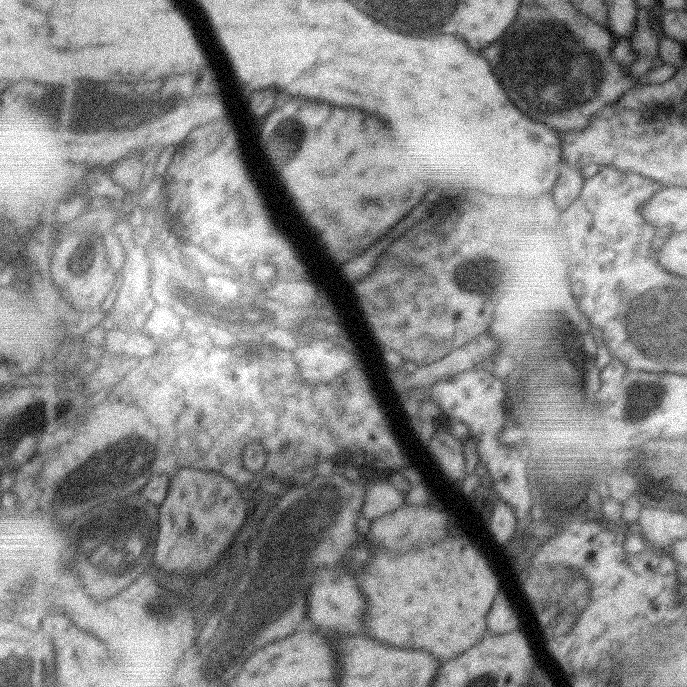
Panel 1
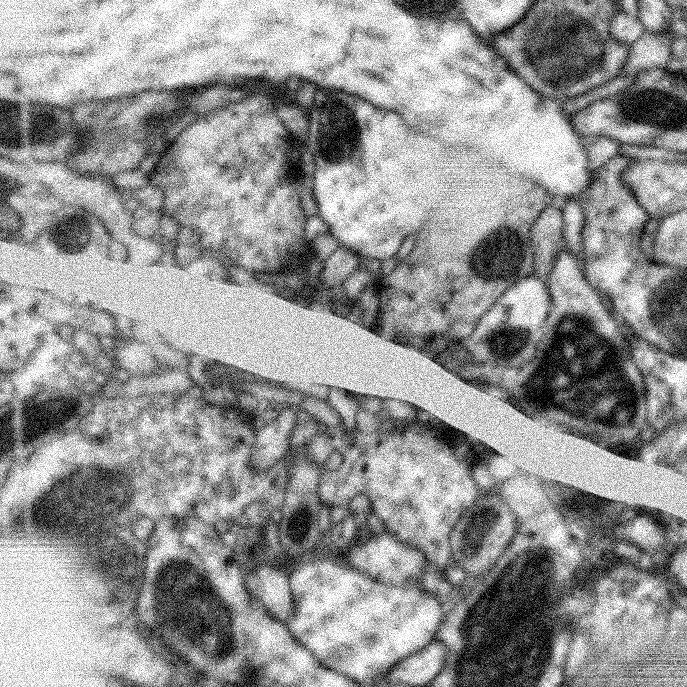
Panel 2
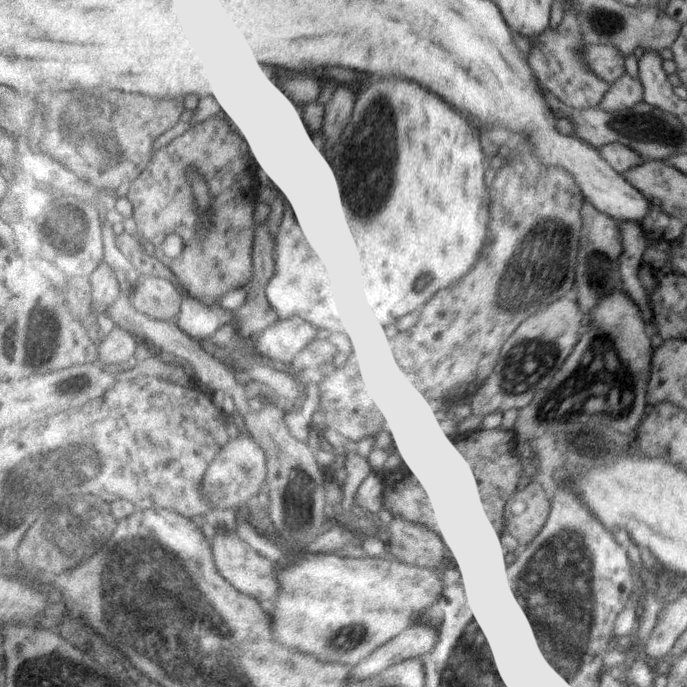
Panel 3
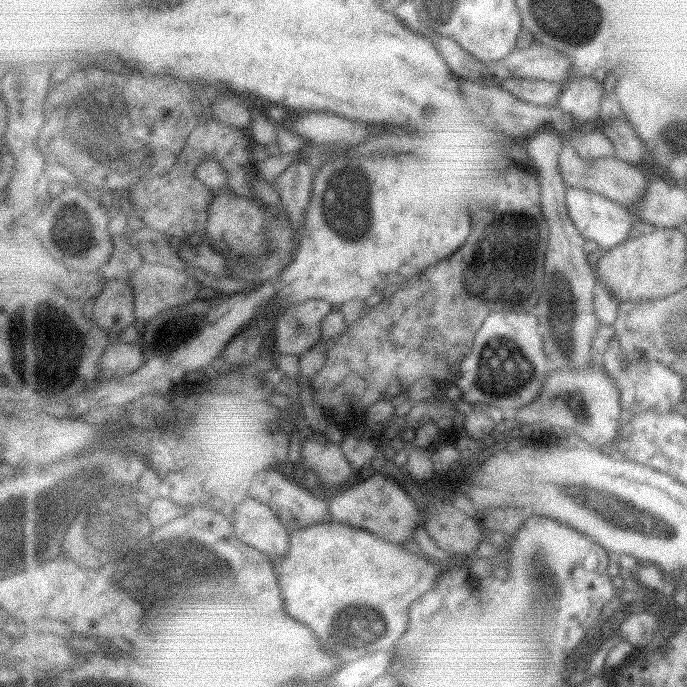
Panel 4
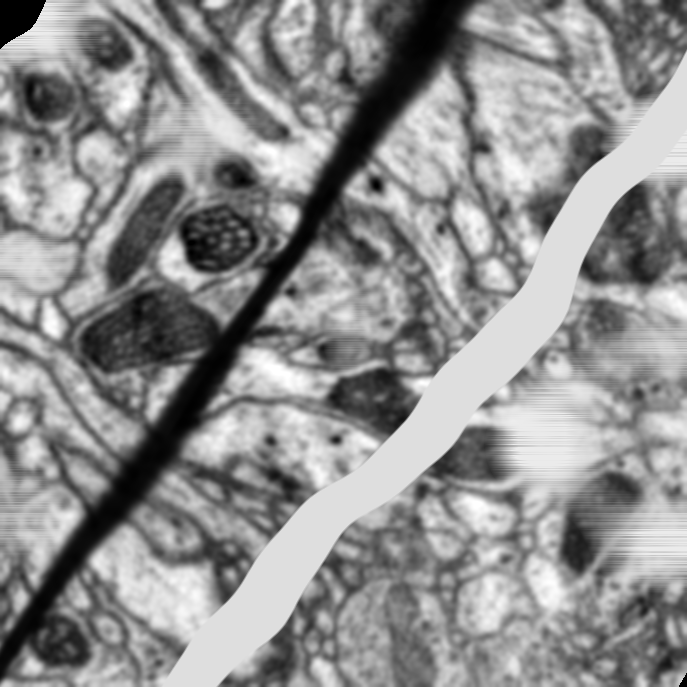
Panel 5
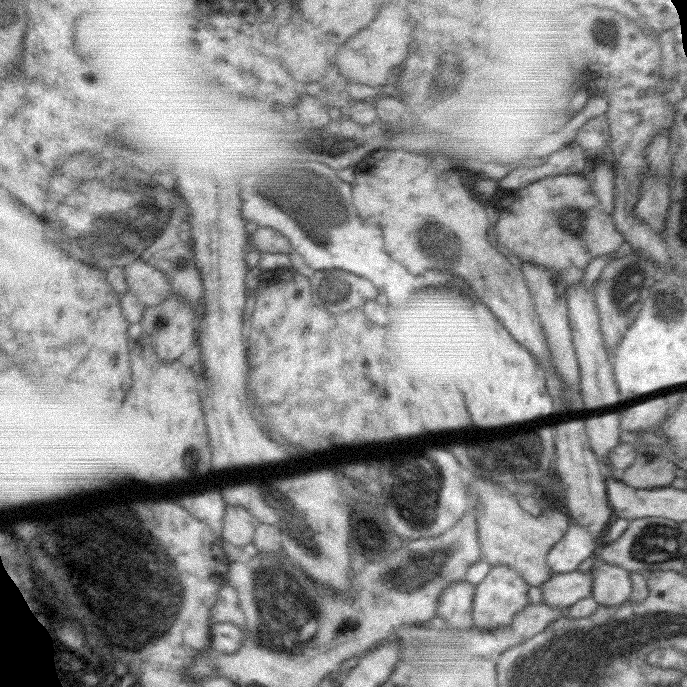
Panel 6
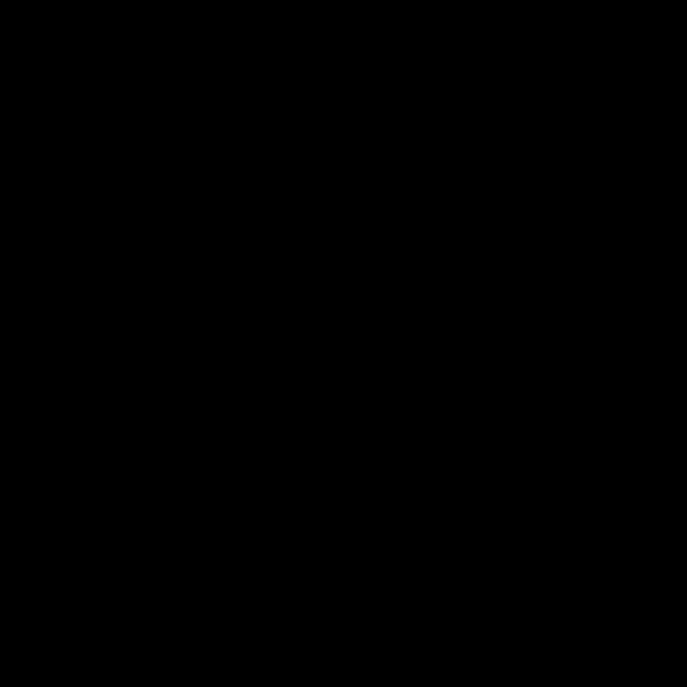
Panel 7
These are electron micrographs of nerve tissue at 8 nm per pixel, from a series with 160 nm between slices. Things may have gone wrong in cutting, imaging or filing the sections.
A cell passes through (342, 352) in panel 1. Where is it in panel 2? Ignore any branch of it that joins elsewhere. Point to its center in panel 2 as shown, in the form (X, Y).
(273, 442)

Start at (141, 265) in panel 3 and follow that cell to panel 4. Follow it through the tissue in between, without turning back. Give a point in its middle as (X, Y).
(154, 246)

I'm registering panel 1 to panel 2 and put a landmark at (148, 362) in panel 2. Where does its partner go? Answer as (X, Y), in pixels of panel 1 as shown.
(165, 321)

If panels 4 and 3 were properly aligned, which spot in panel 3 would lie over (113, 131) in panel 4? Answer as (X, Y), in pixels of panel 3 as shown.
(105, 130)

